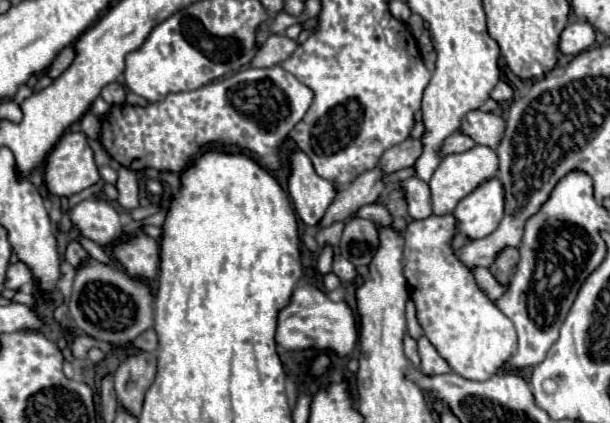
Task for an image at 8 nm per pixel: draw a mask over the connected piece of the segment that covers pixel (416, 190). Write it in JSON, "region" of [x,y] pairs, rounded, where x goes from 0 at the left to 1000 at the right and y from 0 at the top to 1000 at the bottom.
{"region":[[[670,418],[651,433],[661,470],[667,480],[667,508],[674,518],[700,518],[707,508],[707,461],[703,437],[684,418]]]}

